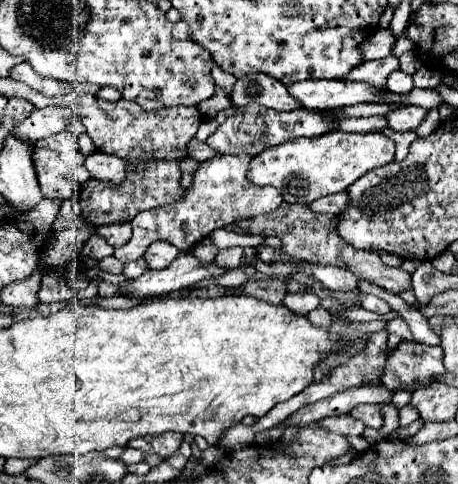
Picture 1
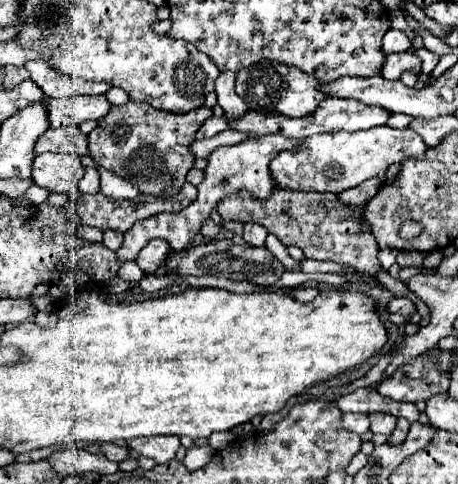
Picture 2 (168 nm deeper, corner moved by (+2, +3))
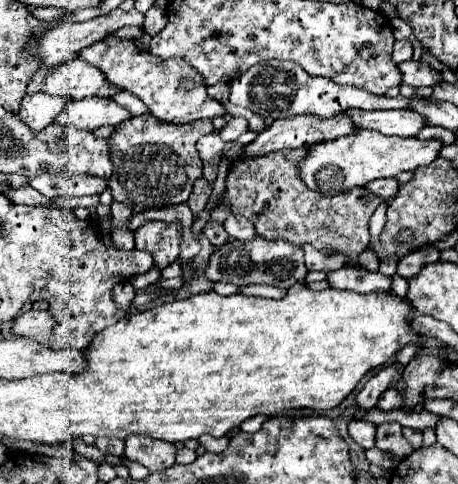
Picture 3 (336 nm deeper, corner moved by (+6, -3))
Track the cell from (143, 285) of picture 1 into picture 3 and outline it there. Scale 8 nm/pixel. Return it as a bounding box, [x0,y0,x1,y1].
[206,236,308,288]

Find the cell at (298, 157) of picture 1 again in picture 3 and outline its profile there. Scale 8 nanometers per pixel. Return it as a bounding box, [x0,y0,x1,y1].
[300,130,442,196]

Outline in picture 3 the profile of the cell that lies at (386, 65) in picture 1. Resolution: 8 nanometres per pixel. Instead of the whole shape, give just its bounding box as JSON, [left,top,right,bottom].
[398,60,442,86]

